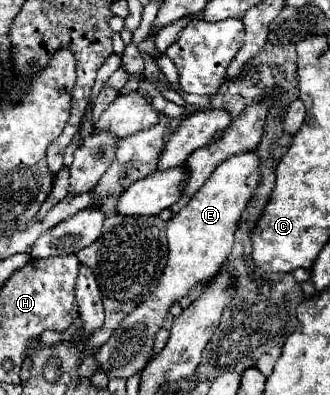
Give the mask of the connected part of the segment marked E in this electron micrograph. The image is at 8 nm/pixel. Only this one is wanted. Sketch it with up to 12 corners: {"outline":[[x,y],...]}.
{"outline":[[229,157],[167,221],[157,289],[95,351],[109,379],[147,365],[175,301],[227,261],[259,183]]}

